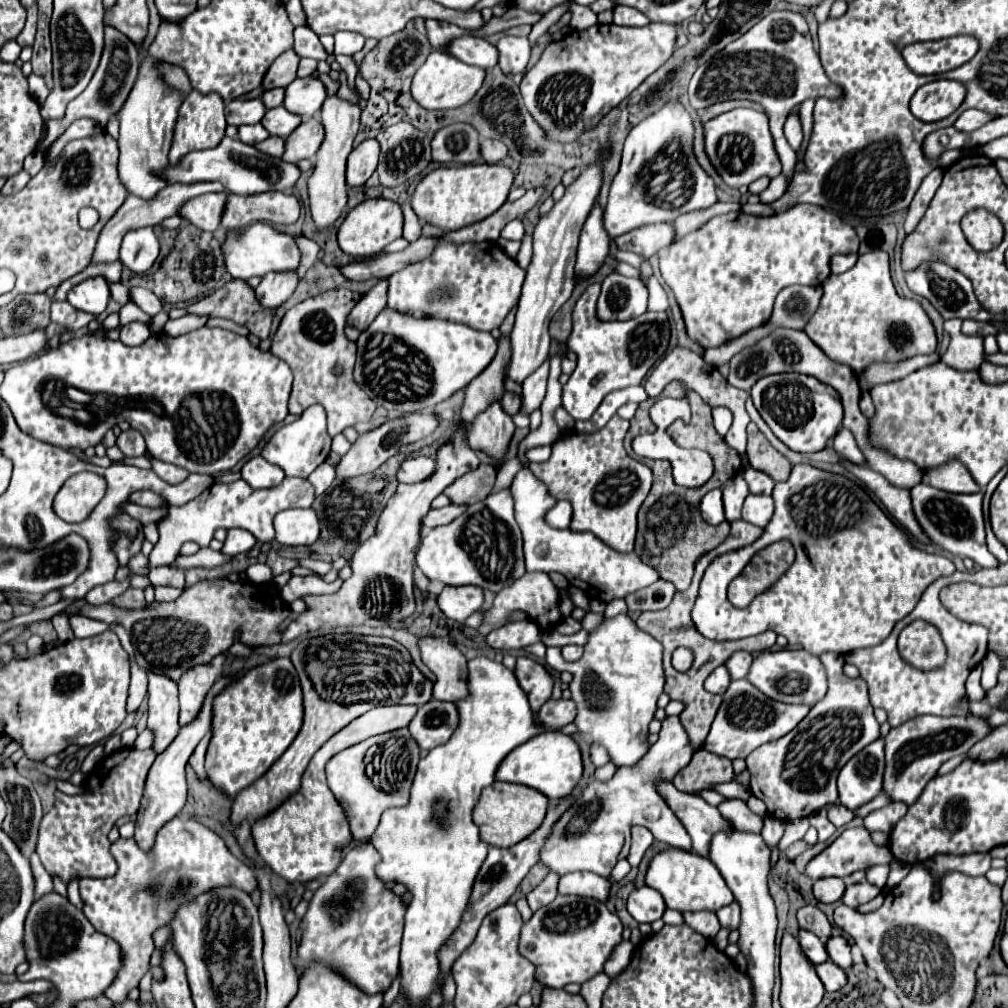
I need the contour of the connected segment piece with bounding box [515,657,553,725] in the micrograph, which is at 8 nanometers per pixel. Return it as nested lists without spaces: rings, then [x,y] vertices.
[[[519,657],[517,659],[517,667],[515,667],[515,677],[521,685],[521,689],[525,691],[529,705],[533,709],[535,715],[535,723],[539,725],[539,709],[543,707],[543,703],[547,703],[547,697],[551,697],[553,691],[553,677],[549,675],[549,671],[539,665],[537,661],[529,659],[529,657]]]

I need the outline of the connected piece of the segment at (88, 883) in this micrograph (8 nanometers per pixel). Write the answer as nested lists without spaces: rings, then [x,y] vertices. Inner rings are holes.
[[[171,819],[157,833],[151,853],[135,847],[133,839],[119,839],[111,845],[111,855],[117,861],[117,873],[107,879],[81,879],[79,893],[83,913],[91,925],[99,933],[115,939],[121,947],[123,967],[117,971],[113,983],[105,989],[105,995],[113,1003],[125,1001],[127,991],[137,987],[139,979],[147,973],[149,957],[155,949],[151,935],[155,929],[171,921],[175,907],[195,899],[199,893],[205,893],[215,885],[235,885],[247,893],[257,887],[253,869],[237,859],[215,831],[195,819]]]

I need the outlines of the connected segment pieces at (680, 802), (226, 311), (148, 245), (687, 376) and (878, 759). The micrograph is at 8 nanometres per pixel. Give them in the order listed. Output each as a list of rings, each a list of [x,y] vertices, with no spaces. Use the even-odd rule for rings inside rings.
[[[657,781],[655,783],[657,791],[661,797],[667,801],[671,811],[677,815],[677,819],[683,823],[687,833],[693,839],[693,851],[697,855],[709,857],[709,845],[715,833],[727,831],[727,821],[719,813],[717,807],[709,805],[703,797],[699,795],[689,795],[681,793],[673,781]]]
[[[233,279],[189,305],[187,311],[195,315],[233,319],[235,323],[245,325],[259,339],[267,339],[271,335],[271,323],[277,309],[263,307],[247,281]]]
[[[151,227],[129,231],[121,245],[121,263],[133,273],[143,275],[151,269],[159,255],[159,241]]]
[[[677,345],[673,351],[665,353],[665,355],[653,365],[653,369],[649,371],[649,377],[645,379],[645,391],[647,391],[649,397],[657,397],[657,395],[663,391],[663,387],[665,387],[667,383],[675,381],[675,379],[683,381],[687,389],[699,393],[701,399],[703,399],[709,407],[727,407],[727,409],[733,413],[733,425],[731,425],[729,433],[725,435],[725,443],[731,445],[741,457],[745,457],[745,439],[747,439],[745,427],[747,427],[749,421],[751,421],[749,415],[747,415],[747,411],[745,411],[745,401],[747,401],[749,393],[743,391],[743,389],[737,389],[737,387],[727,385],[727,379],[725,379],[715,367],[711,367],[709,363],[705,363],[705,359],[703,359],[701,355],[693,353],[693,351],[687,349],[687,347],[679,347],[679,345]]]
[[[883,741],[867,745],[841,769],[837,785],[839,785],[839,803],[847,809],[855,811],[865,805],[873,797],[881,793],[883,785]]]

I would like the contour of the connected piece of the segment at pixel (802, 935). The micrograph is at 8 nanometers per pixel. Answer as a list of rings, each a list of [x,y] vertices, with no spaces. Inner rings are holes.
[[[799,929],[799,937],[797,937],[797,939],[799,939],[799,943],[801,943],[803,953],[805,953],[815,965],[827,961],[827,949],[825,949],[823,941],[821,941],[815,933],[809,933],[809,931],[805,931],[805,929]]]

